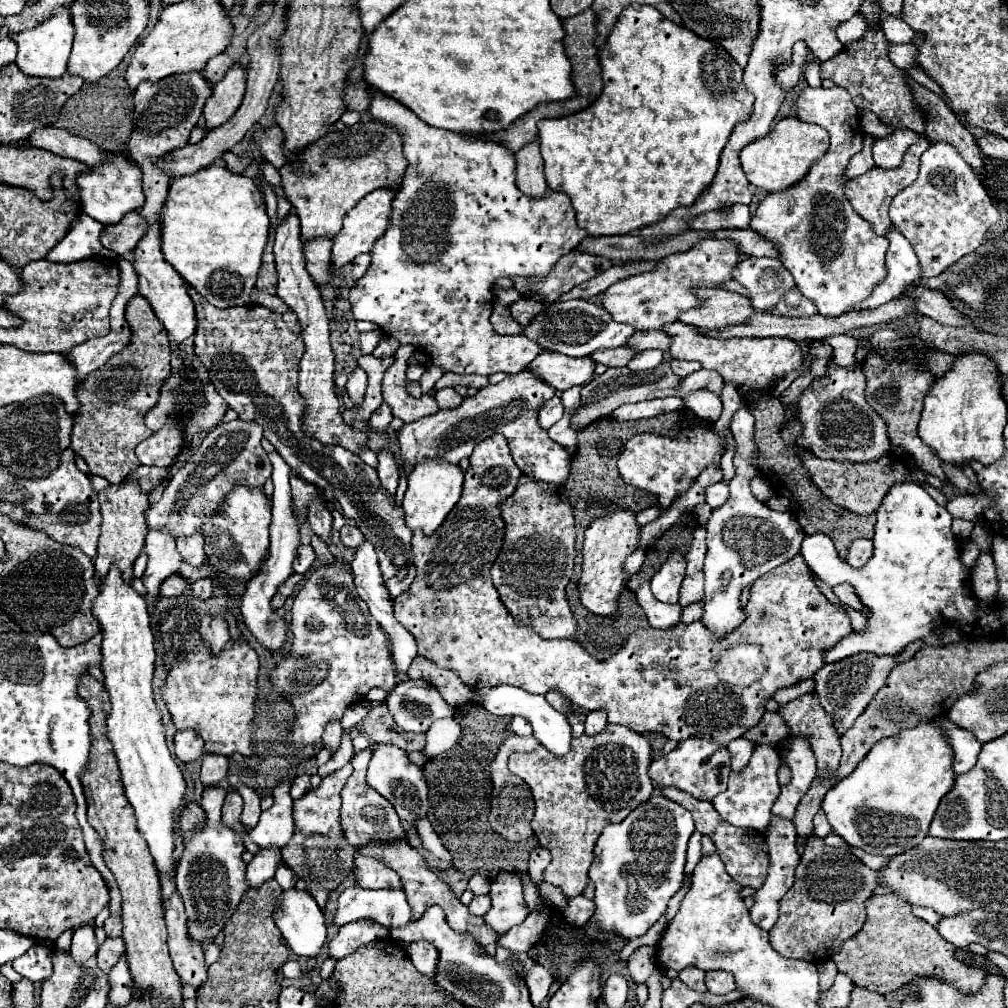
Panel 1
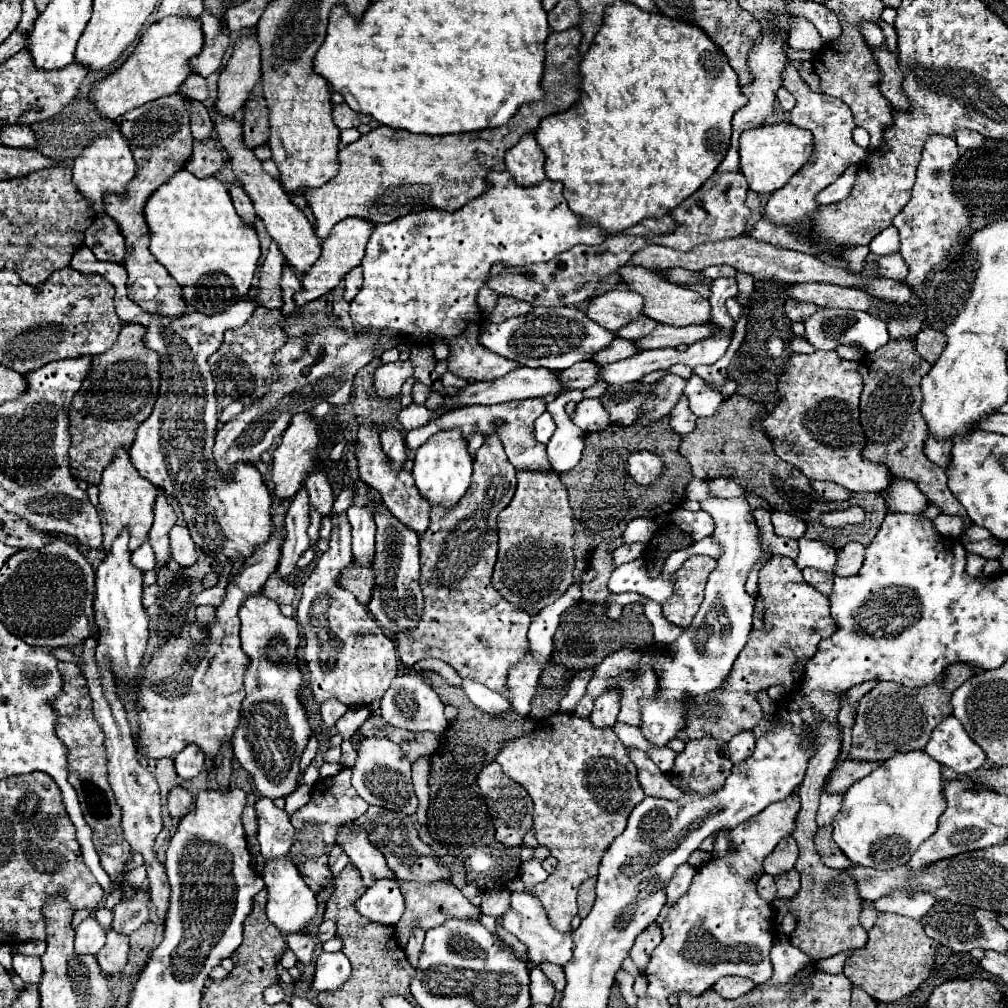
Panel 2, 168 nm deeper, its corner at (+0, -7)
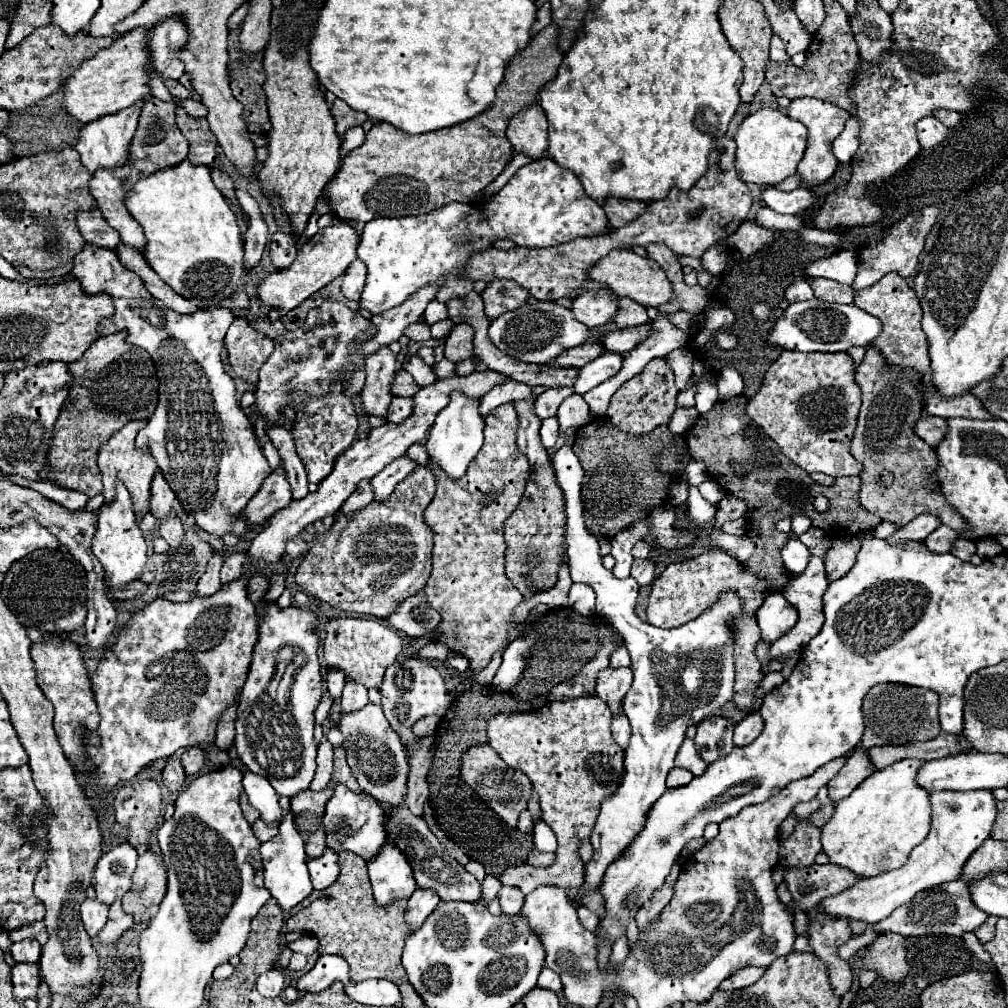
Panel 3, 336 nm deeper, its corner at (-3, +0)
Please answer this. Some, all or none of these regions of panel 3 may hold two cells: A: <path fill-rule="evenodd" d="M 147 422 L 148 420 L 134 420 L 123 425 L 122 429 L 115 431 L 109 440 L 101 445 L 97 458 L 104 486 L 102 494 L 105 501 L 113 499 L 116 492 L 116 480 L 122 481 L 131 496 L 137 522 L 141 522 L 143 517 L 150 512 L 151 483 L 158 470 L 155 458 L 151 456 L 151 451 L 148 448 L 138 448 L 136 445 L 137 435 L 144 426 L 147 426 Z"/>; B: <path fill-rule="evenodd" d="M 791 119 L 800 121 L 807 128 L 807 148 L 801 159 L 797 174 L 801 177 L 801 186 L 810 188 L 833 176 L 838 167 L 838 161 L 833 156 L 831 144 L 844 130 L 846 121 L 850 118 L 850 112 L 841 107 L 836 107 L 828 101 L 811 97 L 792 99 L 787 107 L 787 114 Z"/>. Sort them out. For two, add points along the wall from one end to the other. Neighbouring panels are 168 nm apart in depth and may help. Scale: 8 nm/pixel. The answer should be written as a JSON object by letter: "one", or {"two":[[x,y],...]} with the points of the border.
{"A":"one","B":"one"}

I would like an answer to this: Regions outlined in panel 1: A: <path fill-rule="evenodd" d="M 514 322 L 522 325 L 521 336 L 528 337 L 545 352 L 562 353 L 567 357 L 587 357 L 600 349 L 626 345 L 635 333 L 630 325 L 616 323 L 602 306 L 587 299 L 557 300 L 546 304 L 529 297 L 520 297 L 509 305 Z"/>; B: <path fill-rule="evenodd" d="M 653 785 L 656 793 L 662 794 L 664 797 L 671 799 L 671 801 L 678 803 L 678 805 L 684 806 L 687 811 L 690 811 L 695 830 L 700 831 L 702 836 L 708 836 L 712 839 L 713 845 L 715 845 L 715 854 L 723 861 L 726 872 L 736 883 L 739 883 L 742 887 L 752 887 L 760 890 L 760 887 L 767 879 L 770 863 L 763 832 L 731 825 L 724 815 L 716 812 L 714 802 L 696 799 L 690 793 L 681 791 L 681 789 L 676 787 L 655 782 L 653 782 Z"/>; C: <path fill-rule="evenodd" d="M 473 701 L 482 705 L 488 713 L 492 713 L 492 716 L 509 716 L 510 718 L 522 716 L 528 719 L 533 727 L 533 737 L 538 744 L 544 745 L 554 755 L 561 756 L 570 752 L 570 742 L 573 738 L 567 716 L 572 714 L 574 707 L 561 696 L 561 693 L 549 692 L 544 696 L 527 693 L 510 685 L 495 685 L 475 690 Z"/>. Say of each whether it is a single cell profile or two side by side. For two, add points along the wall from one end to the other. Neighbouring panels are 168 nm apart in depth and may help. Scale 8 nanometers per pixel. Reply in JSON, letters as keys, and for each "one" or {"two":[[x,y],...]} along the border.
{"A":{"two":[[545,304],[534,316],[523,326]]},"B":"one","C":{"two":[[545,696],[555,708],[567,715]]}}

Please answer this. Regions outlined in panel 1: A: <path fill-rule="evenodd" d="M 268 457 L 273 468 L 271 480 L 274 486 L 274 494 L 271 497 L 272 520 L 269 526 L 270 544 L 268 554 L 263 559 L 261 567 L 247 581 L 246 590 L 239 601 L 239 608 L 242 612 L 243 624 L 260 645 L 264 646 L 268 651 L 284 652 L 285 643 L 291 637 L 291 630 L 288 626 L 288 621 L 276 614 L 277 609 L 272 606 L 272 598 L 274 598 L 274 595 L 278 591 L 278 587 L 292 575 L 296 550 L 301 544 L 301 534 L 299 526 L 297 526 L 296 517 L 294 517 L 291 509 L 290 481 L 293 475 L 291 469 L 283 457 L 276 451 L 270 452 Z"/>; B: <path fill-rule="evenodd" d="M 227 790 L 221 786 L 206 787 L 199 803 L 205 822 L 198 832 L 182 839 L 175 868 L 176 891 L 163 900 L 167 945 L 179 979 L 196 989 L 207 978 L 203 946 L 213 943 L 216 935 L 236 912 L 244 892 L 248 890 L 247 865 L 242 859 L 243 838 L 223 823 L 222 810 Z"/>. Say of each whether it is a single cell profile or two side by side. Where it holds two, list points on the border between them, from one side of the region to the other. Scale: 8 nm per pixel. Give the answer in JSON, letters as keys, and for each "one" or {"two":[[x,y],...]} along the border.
{"A":"one","B":{"two":[[176,889],[186,915],[187,935],[202,946]]}}

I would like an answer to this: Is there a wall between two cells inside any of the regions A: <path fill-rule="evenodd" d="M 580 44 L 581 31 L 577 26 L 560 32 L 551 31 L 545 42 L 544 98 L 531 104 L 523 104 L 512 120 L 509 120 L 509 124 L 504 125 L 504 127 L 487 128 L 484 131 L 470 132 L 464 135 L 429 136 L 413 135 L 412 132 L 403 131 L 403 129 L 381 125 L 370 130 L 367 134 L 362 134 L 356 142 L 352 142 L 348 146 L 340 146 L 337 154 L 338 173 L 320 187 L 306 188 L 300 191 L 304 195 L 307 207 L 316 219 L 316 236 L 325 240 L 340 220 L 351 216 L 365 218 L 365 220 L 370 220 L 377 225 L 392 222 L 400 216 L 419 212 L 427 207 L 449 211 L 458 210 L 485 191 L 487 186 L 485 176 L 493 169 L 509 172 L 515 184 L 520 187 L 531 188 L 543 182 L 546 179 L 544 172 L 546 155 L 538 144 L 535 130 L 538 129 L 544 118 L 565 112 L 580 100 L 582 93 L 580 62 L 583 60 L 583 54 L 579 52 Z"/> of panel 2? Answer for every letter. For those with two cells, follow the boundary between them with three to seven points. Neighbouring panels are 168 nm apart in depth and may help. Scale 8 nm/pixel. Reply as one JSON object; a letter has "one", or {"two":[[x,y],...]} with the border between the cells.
{"A":{"two":[[534,133],[526,133],[504,155],[505,170]]}}

